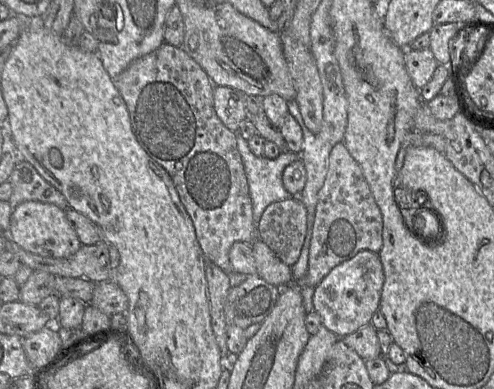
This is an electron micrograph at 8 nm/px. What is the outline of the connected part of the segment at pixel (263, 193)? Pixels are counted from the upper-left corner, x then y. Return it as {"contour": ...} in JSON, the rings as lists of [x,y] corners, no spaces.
{"contour":[[[237,135],[237,147],[241,155],[242,163],[247,176],[247,182],[253,205],[253,221],[257,228],[261,217],[271,203],[289,199],[293,197],[284,187],[282,174],[286,166],[293,161],[300,158],[297,153],[291,151],[282,151],[282,153],[275,159],[268,159],[264,156],[255,156],[248,147],[248,140],[242,138],[241,135]]]}

